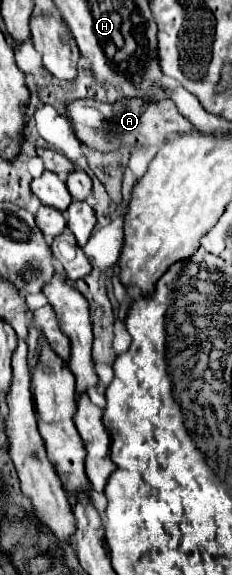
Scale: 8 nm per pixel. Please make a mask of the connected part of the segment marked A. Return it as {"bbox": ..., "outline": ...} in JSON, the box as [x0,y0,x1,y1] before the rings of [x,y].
{"bbox":[67,99,193,151],"outline":[[[75,99],[67,105],[67,119],[81,143],[97,151],[115,151],[123,145],[161,145],[171,133],[189,133],[193,127],[177,111],[171,99],[143,101],[143,99],[121,99],[117,103],[99,103],[95,99]]]}

